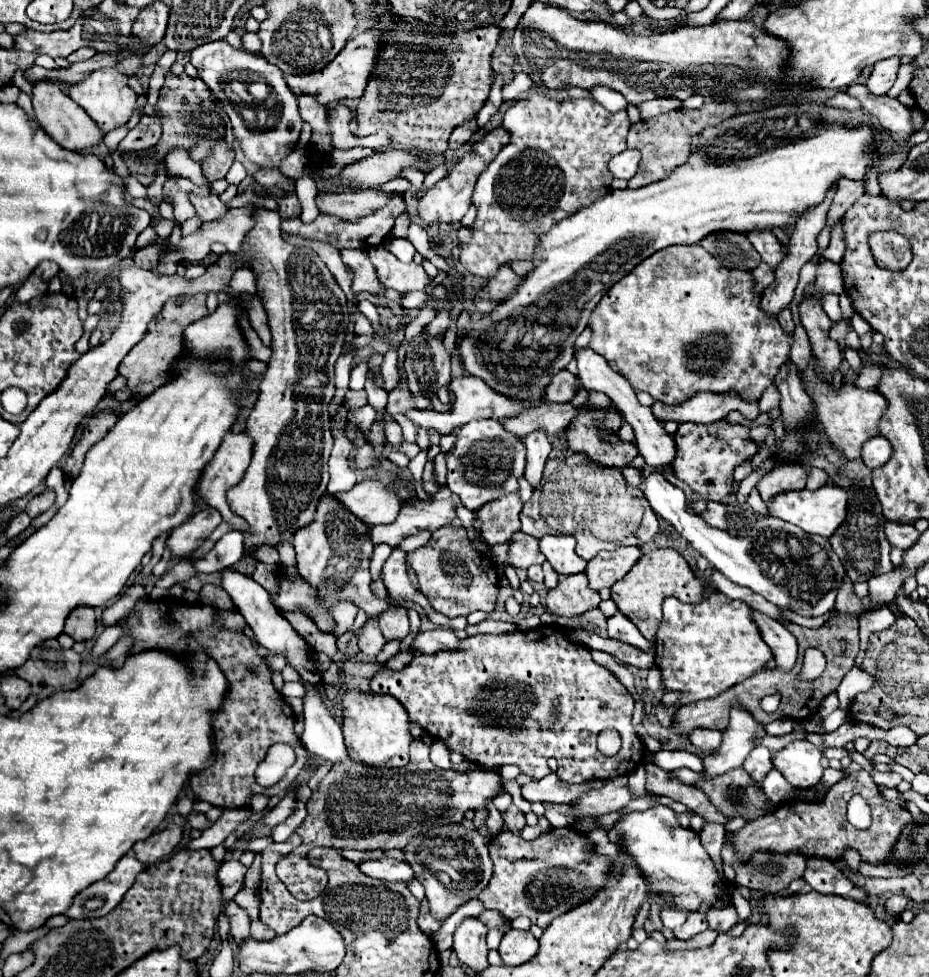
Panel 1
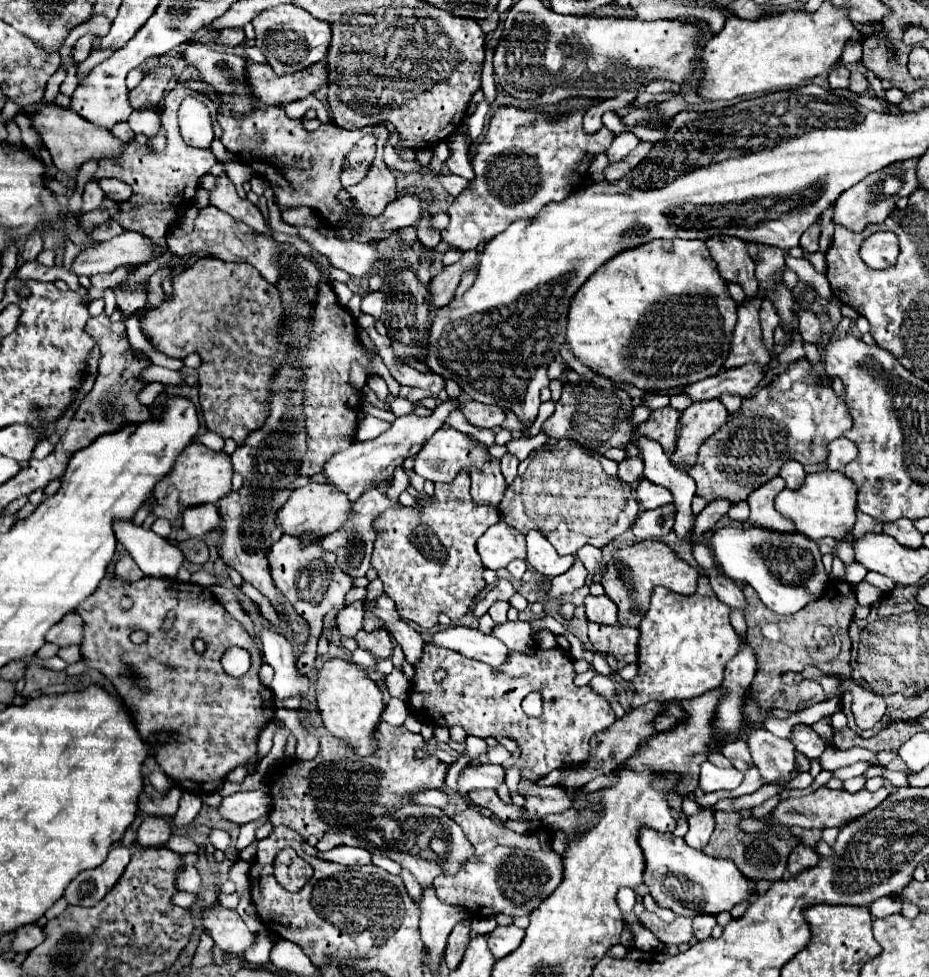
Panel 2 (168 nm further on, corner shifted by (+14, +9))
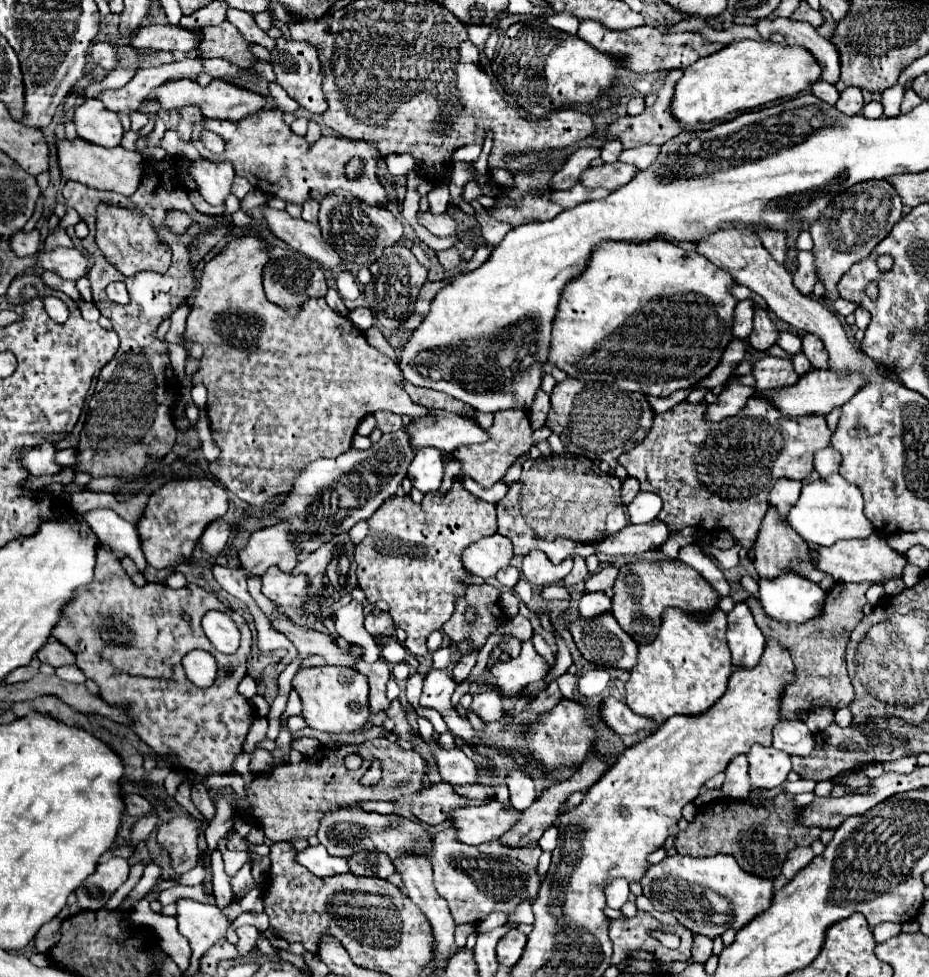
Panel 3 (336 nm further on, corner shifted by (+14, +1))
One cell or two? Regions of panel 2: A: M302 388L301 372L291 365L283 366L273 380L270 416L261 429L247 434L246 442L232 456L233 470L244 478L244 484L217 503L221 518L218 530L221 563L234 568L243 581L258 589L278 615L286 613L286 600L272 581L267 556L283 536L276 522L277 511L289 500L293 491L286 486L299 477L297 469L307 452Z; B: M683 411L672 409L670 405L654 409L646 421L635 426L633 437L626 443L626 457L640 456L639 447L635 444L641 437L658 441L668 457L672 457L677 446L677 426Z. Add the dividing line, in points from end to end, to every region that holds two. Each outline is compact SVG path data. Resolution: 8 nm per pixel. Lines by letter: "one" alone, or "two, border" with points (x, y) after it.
A: one
B: one

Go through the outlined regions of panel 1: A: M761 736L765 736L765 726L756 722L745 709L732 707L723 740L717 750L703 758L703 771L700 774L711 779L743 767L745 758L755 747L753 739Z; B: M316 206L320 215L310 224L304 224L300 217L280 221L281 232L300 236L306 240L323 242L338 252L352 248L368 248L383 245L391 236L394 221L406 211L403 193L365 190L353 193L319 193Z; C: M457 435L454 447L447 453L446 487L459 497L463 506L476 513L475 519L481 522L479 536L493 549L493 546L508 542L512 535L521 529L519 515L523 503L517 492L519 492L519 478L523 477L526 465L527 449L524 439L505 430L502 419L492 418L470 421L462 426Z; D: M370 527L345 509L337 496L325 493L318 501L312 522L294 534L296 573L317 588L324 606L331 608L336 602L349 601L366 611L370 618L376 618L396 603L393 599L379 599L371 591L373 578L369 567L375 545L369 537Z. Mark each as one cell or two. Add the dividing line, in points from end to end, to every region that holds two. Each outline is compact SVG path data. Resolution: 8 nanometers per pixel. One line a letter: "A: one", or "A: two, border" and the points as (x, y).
A: one
B: two, border (395, 193), (379, 209), (353, 221), (348, 221), (328, 213), (320, 213)
C: two, border (516, 493), (505, 493), (491, 501), (485, 502), (475, 512)
D: one

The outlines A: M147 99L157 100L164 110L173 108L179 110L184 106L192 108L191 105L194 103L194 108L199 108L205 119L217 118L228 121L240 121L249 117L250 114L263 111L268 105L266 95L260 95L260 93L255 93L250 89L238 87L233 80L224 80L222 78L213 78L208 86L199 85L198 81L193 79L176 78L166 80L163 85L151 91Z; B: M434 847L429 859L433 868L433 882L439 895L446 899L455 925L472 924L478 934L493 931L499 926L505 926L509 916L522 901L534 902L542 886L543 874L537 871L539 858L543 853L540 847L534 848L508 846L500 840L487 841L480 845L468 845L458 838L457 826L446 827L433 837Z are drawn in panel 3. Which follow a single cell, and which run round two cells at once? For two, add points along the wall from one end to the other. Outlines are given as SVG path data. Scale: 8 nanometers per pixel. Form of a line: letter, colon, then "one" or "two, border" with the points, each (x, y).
A: one
B: two, border (508, 916), (500, 911), (493, 911), (476, 926)

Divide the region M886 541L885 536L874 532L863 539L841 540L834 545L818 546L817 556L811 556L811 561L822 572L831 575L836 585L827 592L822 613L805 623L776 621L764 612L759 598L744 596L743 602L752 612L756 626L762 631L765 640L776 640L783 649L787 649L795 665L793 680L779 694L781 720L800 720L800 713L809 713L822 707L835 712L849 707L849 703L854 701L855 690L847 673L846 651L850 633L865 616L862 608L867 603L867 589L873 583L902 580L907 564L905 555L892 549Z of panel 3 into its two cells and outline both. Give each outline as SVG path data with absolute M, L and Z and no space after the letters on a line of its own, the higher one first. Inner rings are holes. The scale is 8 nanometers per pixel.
M874 532L869 537L863 539L848 539L836 541L834 545L818 546L817 556L811 556L811 561L817 565L818 569L831 575L836 582L846 584L873 584L895 579L902 580L904 567L907 560L905 555L895 551L886 542L885 536L880 536Z
M836 582L827 592L822 613L805 623L781 623L764 612L759 598L746 595L743 602L752 612L756 626L765 640L776 640L783 649L790 652L795 665L793 680L784 686L779 694L779 718L800 720L800 713L809 713L817 708L827 707L834 712L849 707L854 701L855 690L847 673L846 651L850 633L865 616L862 608L867 603L867 589L870 584L846 584Z

